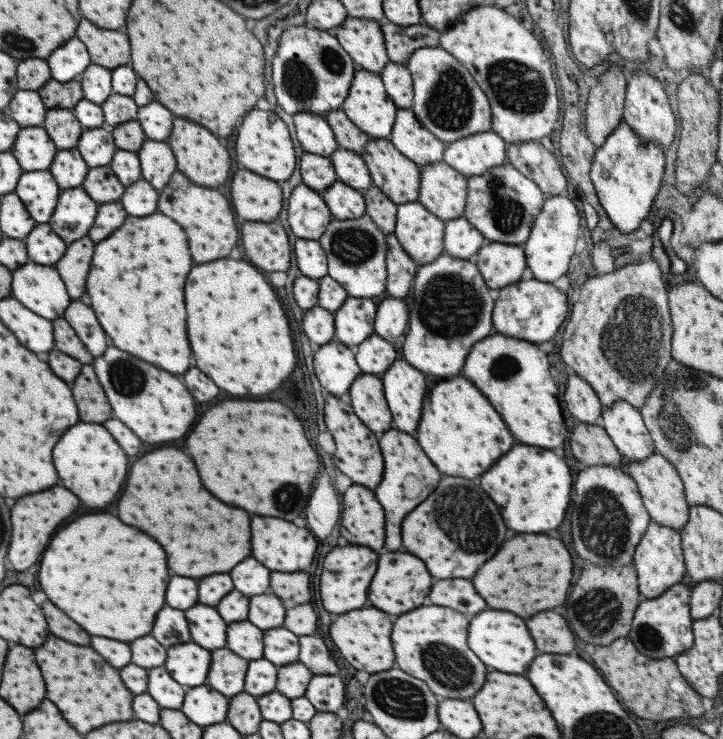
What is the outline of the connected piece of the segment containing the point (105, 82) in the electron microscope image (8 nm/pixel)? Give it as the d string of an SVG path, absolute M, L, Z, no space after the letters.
M89 63L77 78L82 98L100 105L111 93L110 72L98 64Z

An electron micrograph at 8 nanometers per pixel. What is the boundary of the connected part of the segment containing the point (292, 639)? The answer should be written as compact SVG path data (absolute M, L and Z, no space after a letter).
M282 626L263 630L262 642L262 658L275 667L298 662L298 638L290 630Z

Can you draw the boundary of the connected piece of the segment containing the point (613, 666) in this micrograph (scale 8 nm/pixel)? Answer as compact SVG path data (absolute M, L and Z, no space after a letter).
M619 638L609 646L595 646L591 658L601 676L605 676L605 682L615 692L619 692L617 698L625 704L625 708L631 708L629 712L637 714L641 719L657 722L681 716L695 718L704 714L702 696L681 677L672 658L648 658L640 654L628 638Z

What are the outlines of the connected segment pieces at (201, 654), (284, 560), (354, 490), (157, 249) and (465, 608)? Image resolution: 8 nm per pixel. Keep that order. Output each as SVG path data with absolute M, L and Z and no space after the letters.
M193 642L189 644L179 644L171 646L167 650L167 658L163 668L171 678L181 684L181 686L199 686L205 682L207 668L209 668L209 652L195 646Z
M251 518L251 556L275 572L297 572L305 568L315 554L315 540L305 528L297 528L281 518Z
M349 486L341 498L339 534L349 544L379 550L383 546L383 510L373 498L371 490L363 486Z
M163 214L125 217L121 228L109 238L95 244L85 292L99 326L111 338L113 346L171 374L181 374L189 368L189 346L185 338L185 310L183 310L183 282L191 270L191 256L187 250L183 230Z
M461 578L437 580L431 586L427 598L435 606L447 606L463 614L477 614L485 608L485 602L475 594L473 586Z

